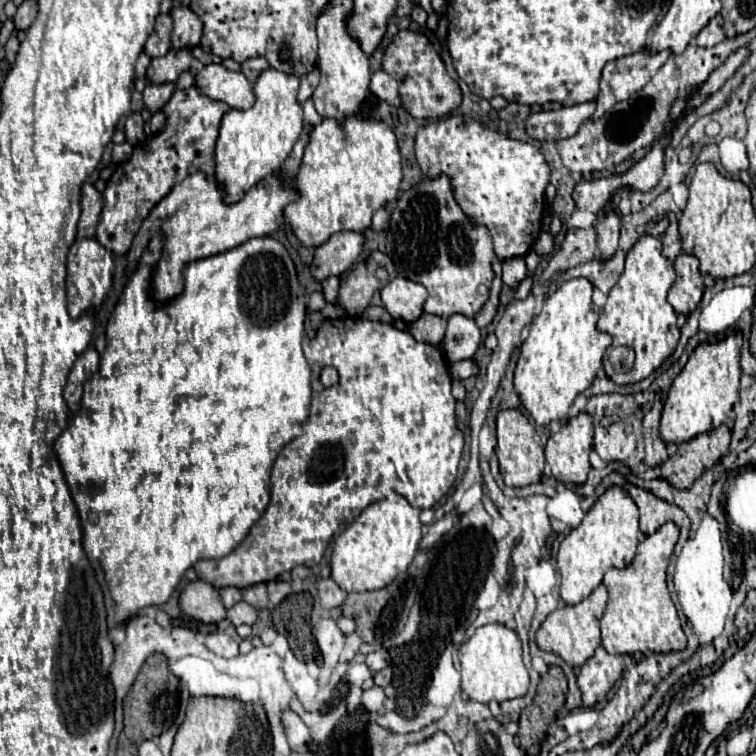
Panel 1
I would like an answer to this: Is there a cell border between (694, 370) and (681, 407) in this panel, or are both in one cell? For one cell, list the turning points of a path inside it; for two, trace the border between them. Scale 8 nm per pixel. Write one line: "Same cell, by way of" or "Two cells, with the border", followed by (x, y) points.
Same cell, by way of (691, 398)

